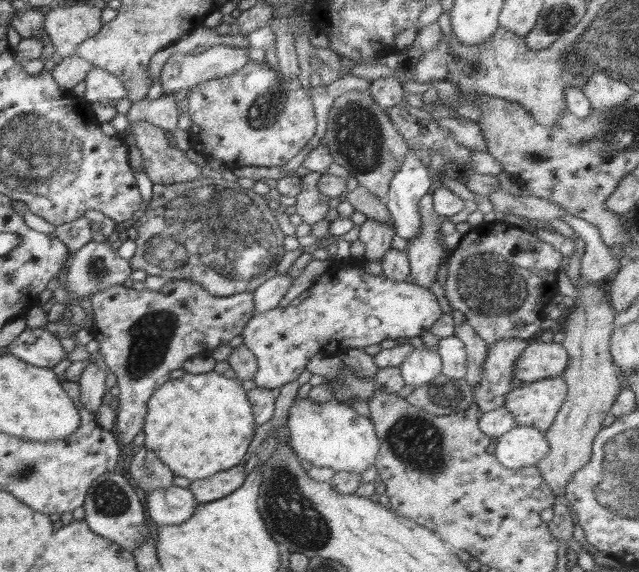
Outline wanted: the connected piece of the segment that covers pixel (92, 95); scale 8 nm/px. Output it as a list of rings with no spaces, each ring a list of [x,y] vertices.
[[[93,66],[84,81],[86,83],[84,99],[91,105],[103,101],[115,104],[121,99],[127,99],[127,87],[123,85],[123,81],[100,67]]]

